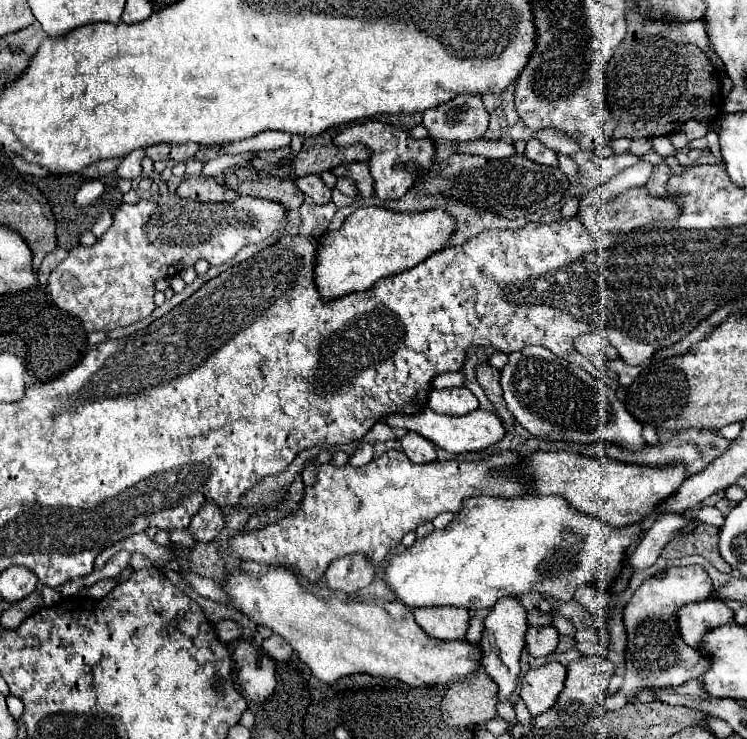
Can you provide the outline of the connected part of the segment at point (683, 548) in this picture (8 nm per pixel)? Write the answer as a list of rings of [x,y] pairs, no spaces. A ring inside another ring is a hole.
[[[697,525],[691,535],[673,539],[665,545],[661,551],[663,559],[679,559],[685,555],[701,555],[711,559],[713,567],[719,571],[731,571],[731,567],[721,559],[719,549],[717,549],[717,539],[719,539],[719,529],[713,525]]]

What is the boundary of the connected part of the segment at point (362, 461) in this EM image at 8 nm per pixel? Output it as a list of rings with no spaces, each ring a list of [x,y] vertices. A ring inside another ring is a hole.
[[[359,443],[359,447],[355,449],[355,453],[349,457],[349,465],[351,467],[363,467],[373,459],[373,445],[369,443]]]

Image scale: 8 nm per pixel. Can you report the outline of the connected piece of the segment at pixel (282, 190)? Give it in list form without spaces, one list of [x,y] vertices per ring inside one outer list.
[[[237,175],[225,177],[225,183],[239,195],[263,197],[273,199],[285,205],[287,211],[299,209],[303,205],[305,195],[295,187],[293,179],[279,179],[279,177],[263,177],[263,179],[239,179]]]

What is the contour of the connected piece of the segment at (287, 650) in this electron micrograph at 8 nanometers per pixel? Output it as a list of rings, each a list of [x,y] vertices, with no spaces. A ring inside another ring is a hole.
[[[271,635],[271,637],[263,639],[261,647],[265,649],[267,655],[271,655],[277,661],[287,661],[291,657],[291,653],[293,653],[291,645],[283,637],[279,637],[279,635]]]

